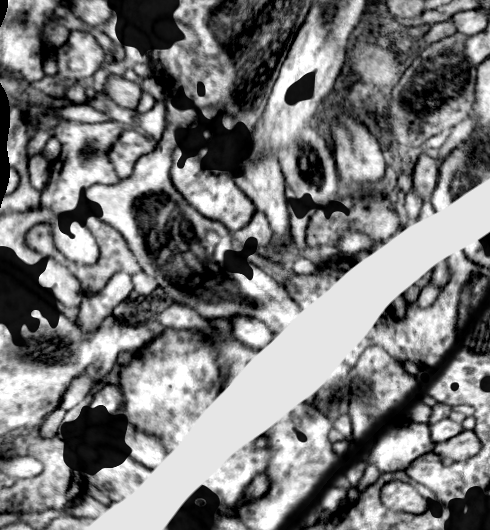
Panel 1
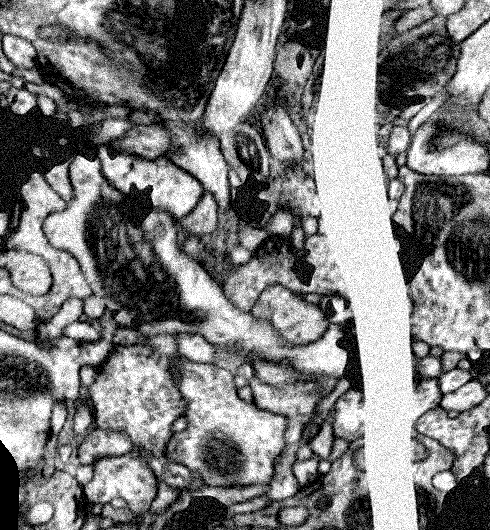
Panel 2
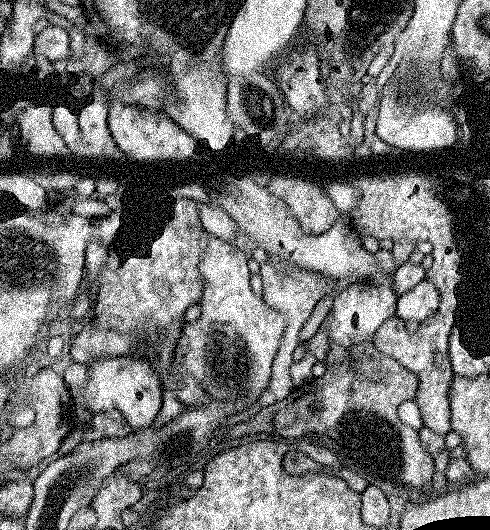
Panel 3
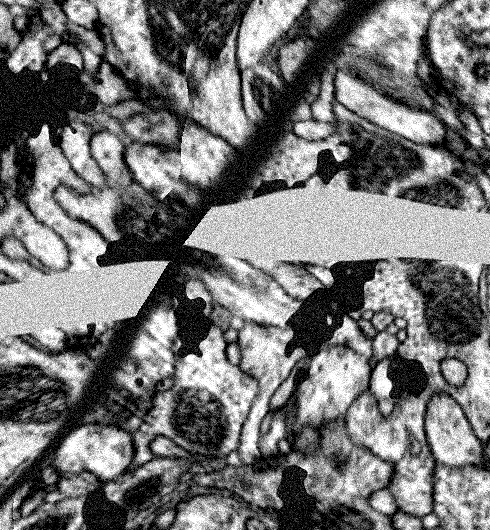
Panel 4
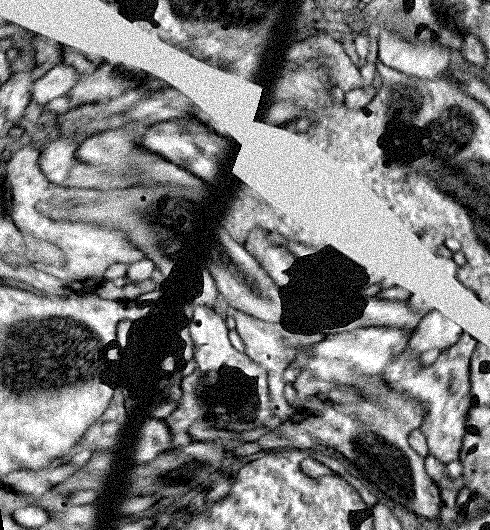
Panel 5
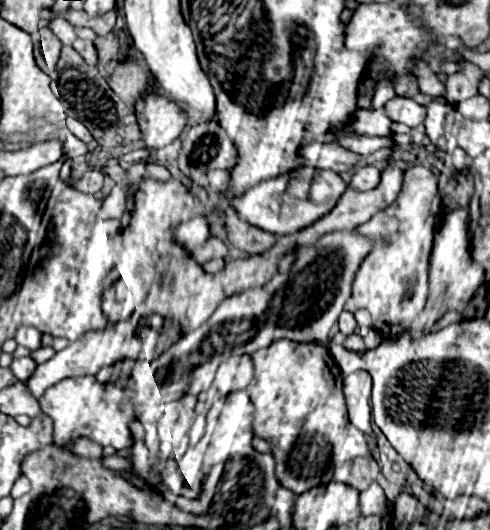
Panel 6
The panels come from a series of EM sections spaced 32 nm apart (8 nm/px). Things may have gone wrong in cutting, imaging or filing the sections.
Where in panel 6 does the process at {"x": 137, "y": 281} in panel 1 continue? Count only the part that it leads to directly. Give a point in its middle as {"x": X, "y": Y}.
{"x": 346, "y": 323}

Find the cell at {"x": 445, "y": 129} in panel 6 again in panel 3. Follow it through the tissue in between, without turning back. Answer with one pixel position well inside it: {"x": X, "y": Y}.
{"x": 18, "y": 39}

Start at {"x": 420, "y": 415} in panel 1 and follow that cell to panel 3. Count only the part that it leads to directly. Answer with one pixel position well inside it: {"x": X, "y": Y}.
{"x": 386, "y": 262}

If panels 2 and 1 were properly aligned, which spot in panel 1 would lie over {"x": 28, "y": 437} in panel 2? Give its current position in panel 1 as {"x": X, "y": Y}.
{"x": 36, "y": 404}

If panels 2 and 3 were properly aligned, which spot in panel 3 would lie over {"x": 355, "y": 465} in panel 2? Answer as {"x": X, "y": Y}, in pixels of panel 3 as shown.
{"x": 351, "y": 372}

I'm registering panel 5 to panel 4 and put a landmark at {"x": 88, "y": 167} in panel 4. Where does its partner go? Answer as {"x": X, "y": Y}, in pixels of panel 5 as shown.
{"x": 72, "y": 174}

